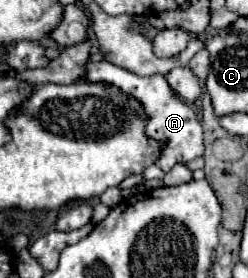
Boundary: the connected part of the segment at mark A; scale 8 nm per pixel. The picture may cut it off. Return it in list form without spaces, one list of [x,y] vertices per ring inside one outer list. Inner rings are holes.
[[[99,61],[99,63],[87,63],[85,65],[85,79],[87,81],[101,81],[101,83],[109,83],[119,87],[123,93],[135,97],[145,111],[145,135],[161,141],[161,155],[155,161],[155,165],[159,169],[163,169],[165,173],[175,165],[175,163],[189,163],[191,159],[203,155],[203,129],[201,123],[193,111],[191,105],[187,105],[181,97],[177,97],[173,93],[173,89],[169,87],[167,79],[163,75],[151,75],[151,77],[141,77],[135,75],[127,69],[121,69],[113,63],[107,61]]]

